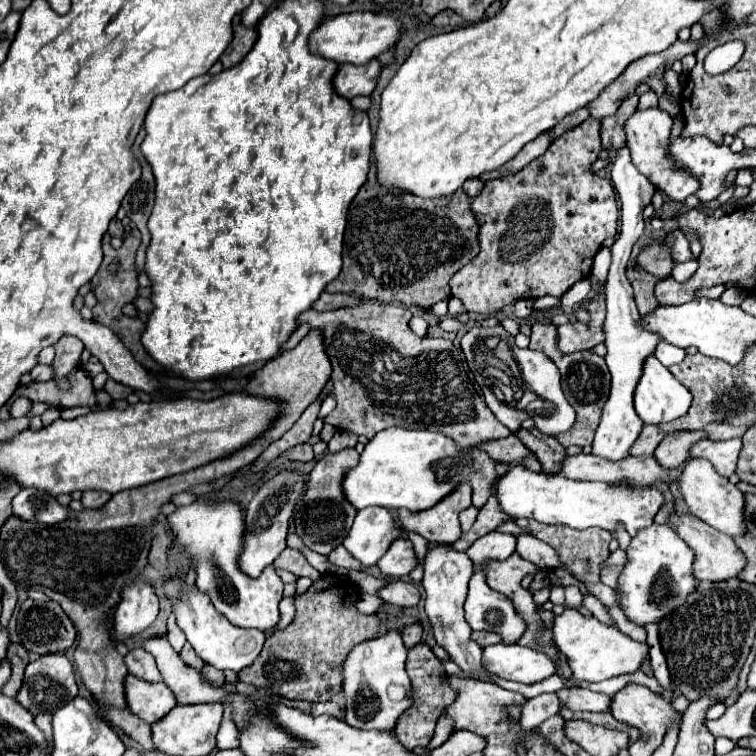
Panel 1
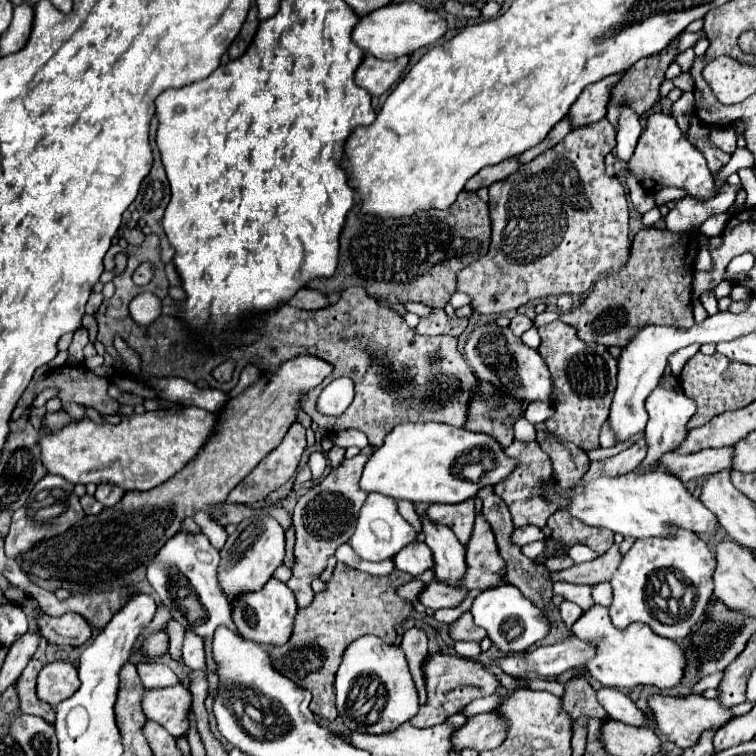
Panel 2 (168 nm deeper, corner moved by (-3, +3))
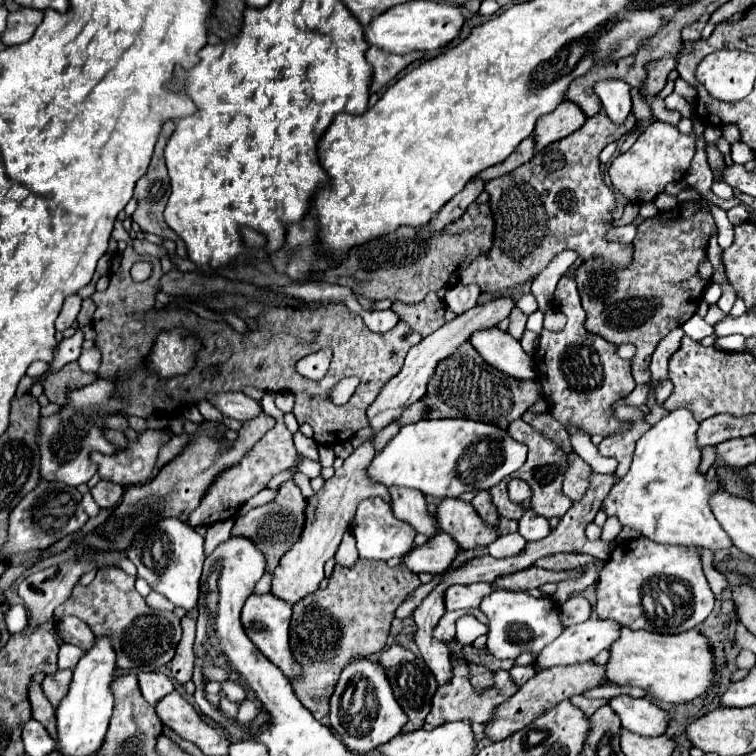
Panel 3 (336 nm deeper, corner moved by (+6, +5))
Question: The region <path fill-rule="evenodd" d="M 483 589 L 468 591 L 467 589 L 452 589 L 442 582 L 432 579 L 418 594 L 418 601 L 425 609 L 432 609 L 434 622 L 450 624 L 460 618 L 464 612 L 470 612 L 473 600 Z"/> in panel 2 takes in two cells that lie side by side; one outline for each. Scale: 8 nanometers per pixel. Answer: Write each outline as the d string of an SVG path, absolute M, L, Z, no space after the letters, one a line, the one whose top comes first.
M433 578L423 587L417 597L418 601L425 606L425 609L435 611L439 608L457 607L464 601L467 594L467 589L452 589L451 586L446 586Z
M473 588L473 590L468 591L468 594L466 595L466 597L464 598L464 601L461 602L461 604L459 604L457 607L454 608L442 608L442 609L437 609L434 611L434 614L432 615L434 622L437 623L446 623L446 624L450 624L455 622L455 620L458 618L460 618L460 616L462 616L462 614L464 612L470 612L470 608L473 600L475 600L475 598L477 596L479 596L479 594L483 592L483 589L475 589Z

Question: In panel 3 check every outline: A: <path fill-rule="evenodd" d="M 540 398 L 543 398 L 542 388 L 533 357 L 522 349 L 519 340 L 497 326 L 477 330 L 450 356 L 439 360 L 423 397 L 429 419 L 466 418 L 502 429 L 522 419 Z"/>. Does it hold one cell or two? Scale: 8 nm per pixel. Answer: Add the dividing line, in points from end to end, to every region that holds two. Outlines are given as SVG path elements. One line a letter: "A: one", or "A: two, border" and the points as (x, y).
A: two, border (469, 339), (474, 349), (487, 362), (501, 371), (516, 376), (519, 379), (536, 379)

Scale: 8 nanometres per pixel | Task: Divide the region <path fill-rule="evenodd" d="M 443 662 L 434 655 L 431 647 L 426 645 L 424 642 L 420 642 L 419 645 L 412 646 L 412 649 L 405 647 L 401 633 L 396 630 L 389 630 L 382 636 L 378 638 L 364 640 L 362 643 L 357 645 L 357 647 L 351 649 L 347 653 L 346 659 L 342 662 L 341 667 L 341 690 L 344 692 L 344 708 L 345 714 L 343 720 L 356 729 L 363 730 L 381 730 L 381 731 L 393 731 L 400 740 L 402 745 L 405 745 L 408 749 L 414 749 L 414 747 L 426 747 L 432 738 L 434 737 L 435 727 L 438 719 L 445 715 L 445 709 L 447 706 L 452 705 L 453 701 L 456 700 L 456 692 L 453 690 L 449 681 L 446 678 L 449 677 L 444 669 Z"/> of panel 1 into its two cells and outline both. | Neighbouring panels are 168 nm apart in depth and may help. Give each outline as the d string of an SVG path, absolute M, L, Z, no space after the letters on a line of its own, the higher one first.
M389 630L378 638L364 640L347 653L341 667L341 690L344 692L345 714L343 720L356 729L393 731L398 719L414 703L411 677L405 668L408 648L405 647L401 633Z
M424 642L412 646L412 649L407 652L405 668L408 676L411 677L414 703L411 709L405 711L398 719L393 733L396 734L400 743L408 749L425 748L432 741L438 719L445 715L447 706L452 705L453 701L456 700L457 694L447 681L446 678L449 675L442 664L443 662L434 655L431 647Z

